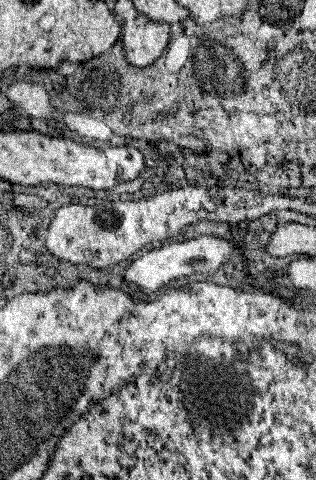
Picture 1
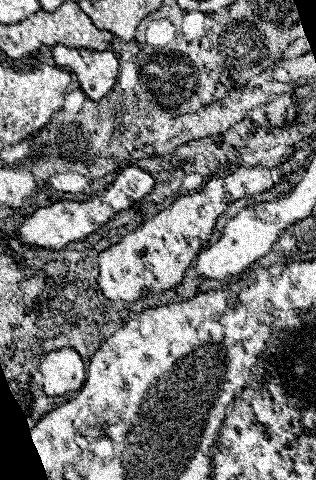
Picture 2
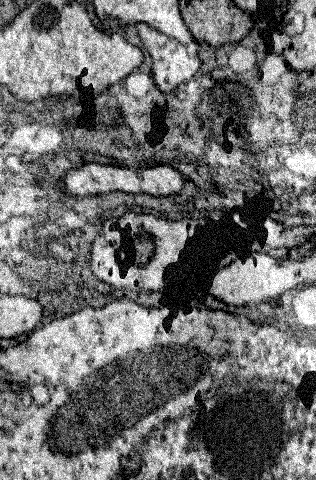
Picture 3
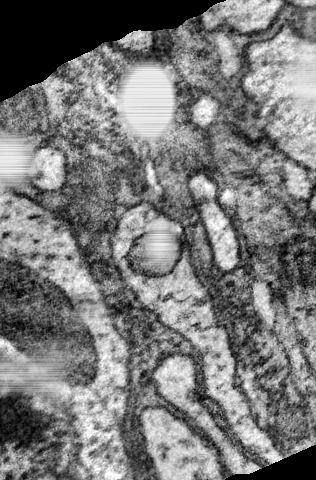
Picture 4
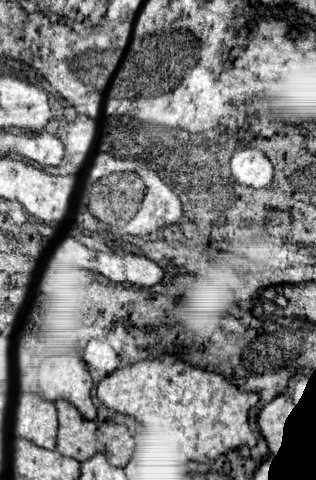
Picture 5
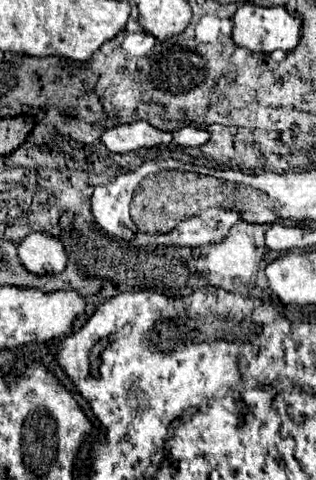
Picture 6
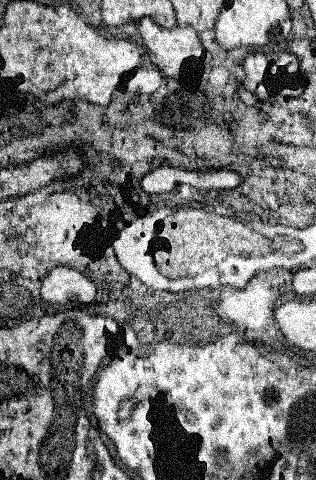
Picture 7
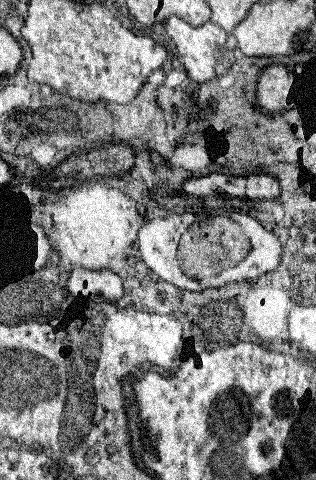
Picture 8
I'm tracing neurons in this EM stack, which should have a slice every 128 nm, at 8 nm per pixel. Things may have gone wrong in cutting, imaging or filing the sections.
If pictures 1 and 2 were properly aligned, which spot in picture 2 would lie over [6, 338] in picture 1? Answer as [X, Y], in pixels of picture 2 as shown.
[98, 404]

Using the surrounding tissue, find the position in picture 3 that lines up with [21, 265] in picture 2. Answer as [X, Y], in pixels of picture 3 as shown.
[15, 206]

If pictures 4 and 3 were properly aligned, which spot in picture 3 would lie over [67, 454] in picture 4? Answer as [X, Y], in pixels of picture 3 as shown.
[298, 408]

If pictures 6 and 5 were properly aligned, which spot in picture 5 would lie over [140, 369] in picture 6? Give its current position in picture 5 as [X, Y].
[162, 36]

